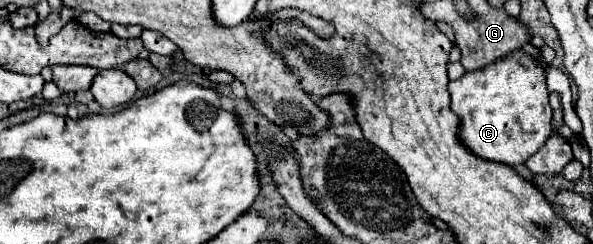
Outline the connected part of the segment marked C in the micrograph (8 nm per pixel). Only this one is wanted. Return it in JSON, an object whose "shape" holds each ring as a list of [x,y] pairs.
{"shape":[[[523,49],[481,67],[467,71],[463,77],[449,81],[451,109],[461,119],[459,137],[475,155],[519,165],[525,163],[551,135],[551,105],[545,85],[545,69]]]}

